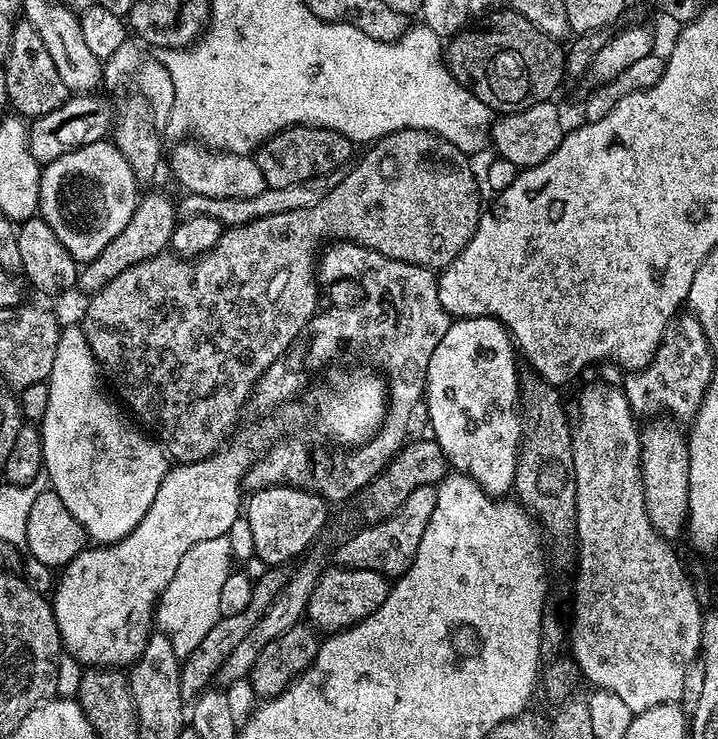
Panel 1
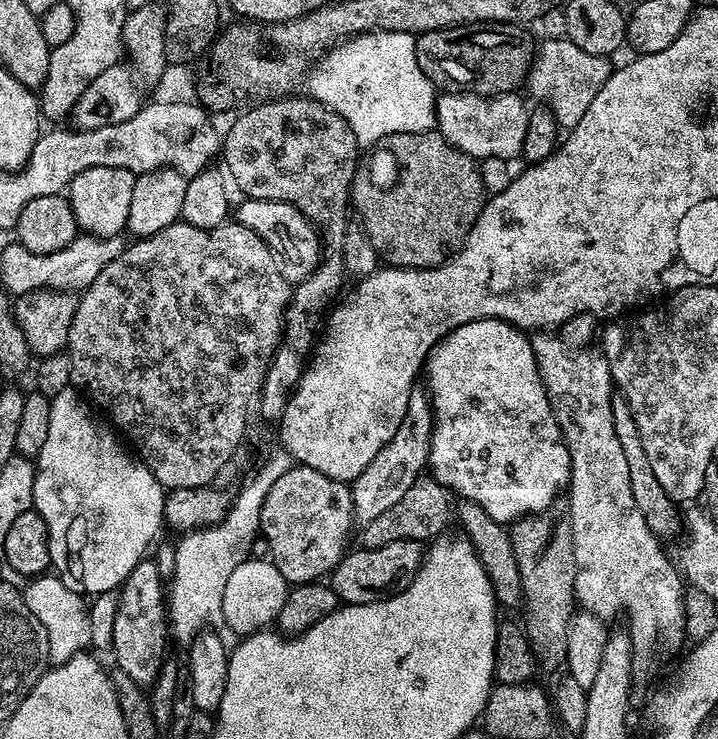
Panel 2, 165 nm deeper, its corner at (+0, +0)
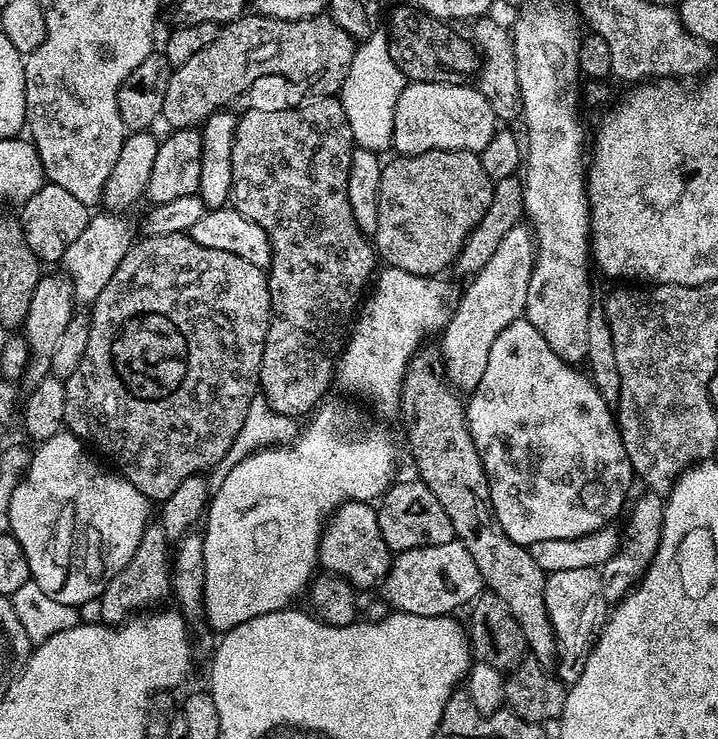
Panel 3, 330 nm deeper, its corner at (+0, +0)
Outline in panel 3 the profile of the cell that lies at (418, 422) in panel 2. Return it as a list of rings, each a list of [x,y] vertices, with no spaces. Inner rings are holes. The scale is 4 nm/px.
[[[519,222],[506,231],[506,236],[498,243],[497,250],[480,272],[467,281],[468,289],[459,297],[438,343],[442,372],[453,389],[471,390],[478,386],[478,382],[482,382],[482,374],[486,374],[486,358],[494,338],[510,322],[524,316],[526,290],[530,286],[530,274],[535,261],[536,242],[531,227]]]

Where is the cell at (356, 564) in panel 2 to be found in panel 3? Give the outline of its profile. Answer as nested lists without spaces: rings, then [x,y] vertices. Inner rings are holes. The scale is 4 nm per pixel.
[[[454,539],[438,546],[411,548],[393,555],[392,565],[384,573],[378,592],[397,612],[409,612],[415,616],[446,616],[455,613],[455,608],[467,605],[481,595],[484,580],[470,558],[466,546]]]

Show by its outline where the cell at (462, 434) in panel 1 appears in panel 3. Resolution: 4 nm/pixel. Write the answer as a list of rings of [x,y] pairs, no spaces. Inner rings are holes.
[[[521,318],[510,322],[508,326],[496,338],[490,346],[490,352],[486,358],[486,374],[482,374],[482,382],[478,382],[476,388],[471,389],[466,400],[466,417],[468,420],[468,432],[472,435],[474,446],[480,455],[480,461],[484,467],[485,474],[488,475],[488,499],[492,515],[495,516],[497,524],[508,537],[516,544],[529,546],[534,542],[545,541],[546,539],[574,539],[582,535],[588,535],[591,531],[607,525],[612,520],[611,516],[616,516],[625,507],[629,499],[628,487],[634,484],[634,473],[632,463],[622,446],[620,430],[614,423],[614,414],[602,398],[602,394],[592,384],[592,379],[587,371],[579,367],[566,363],[542,338],[534,326],[530,326],[527,318]]]

